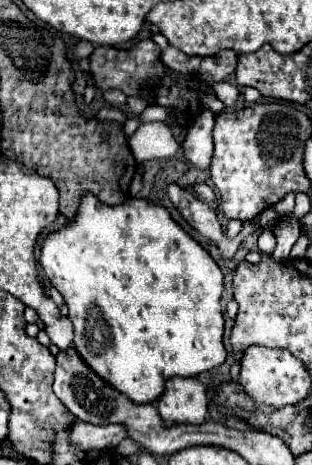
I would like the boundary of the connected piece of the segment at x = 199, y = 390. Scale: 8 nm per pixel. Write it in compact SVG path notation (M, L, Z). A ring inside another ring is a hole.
M196 377L166 379L164 393L158 399L158 411L168 423L204 423L208 417L204 383Z

